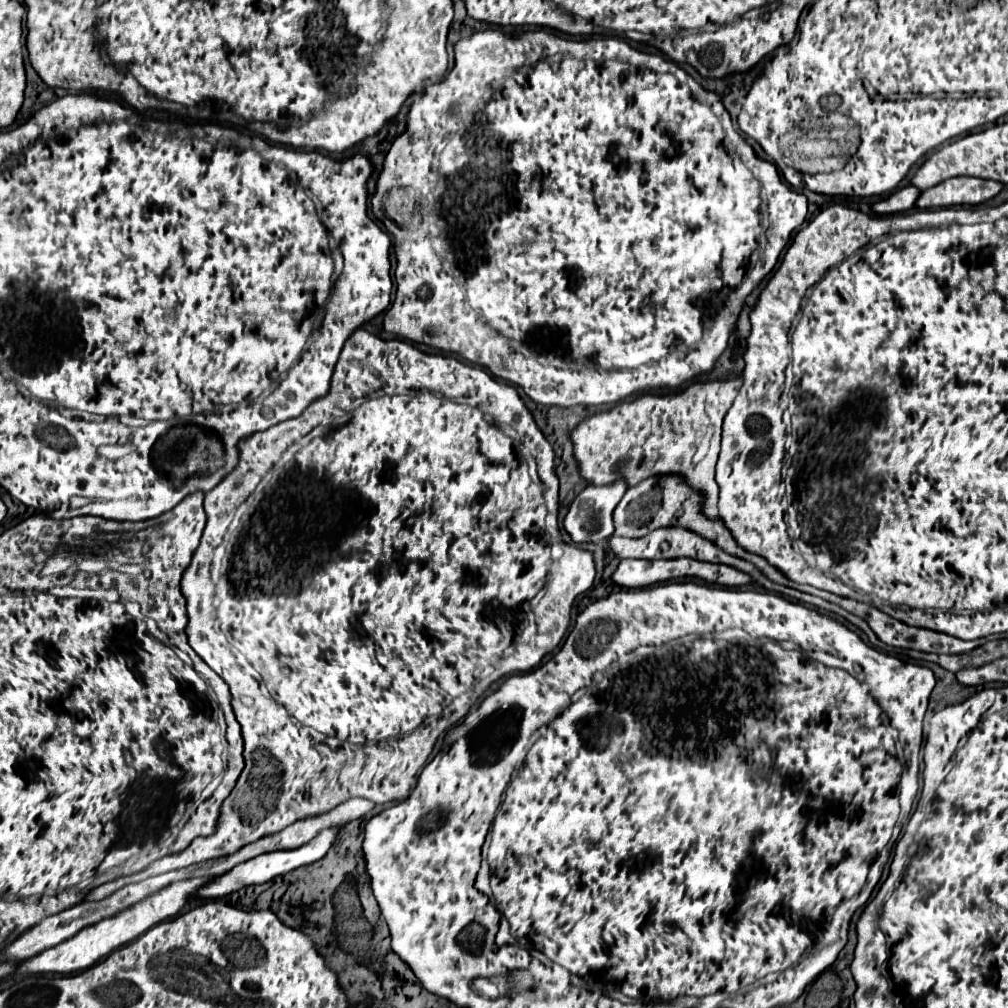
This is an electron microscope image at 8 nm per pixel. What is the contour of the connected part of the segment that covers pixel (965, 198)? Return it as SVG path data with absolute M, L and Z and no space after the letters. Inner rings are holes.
M953 177L919 195L919 209L955 207L955 205L981 205L999 195L1003 185L979 177Z

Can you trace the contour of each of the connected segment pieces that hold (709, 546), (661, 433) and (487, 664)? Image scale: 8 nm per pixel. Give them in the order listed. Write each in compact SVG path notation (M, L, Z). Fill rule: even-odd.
M663 527L663 529L655 529L651 531L649 535L645 537L639 537L639 539L629 539L629 537L611 537L609 539L609 545L613 549L613 553L617 557L627 557L627 559L675 559L675 557L691 557L691 559L699 559L699 561L723 561L725 565L735 565L737 569L743 569L745 573L751 573L751 577L755 577L755 581L759 585L763 585L765 589L769 591L775 591L775 593L781 593L781 595L787 595L787 597L793 597L797 601L803 601L803 603L809 603L809 605L815 605L819 609L825 609L829 613L835 613L835 615L841 615L841 617L853 617L853 613L847 613L843 607L839 605L833 605L821 597L813 597L813 595L807 595L807 593L801 593L801 591L795 591L795 589L789 589L789 587L783 587L779 583L773 583L771 579L767 579L751 561L745 561L745 559L739 559L739 557L733 557L729 555L727 551L723 551L721 547L717 547L713 541L705 539L705 537L699 537L697 533L691 533L689 529L685 527Z
M729 377L691 385L677 395L645 393L629 407L619 403L605 413L587 417L571 435L581 475L595 485L605 485L619 477L625 477L629 485L637 485L649 475L681 473L691 487L697 487L709 499L705 501L707 517L719 517L715 463L719 455L721 421L739 387L741 377Z
M359 328L345 341L345 345L343 345L343 351L341 351L339 361L337 361L335 371L333 371L333 379L331 379L331 389L329 389L329 393L327 393L325 397L321 397L319 401L313 401L297 419L289 419L283 421L283 423L279 423L279 425L273 425L271 429L267 429L267 431L263 431L263 433L253 433L253 435L249 435L249 437L243 437L243 439L237 443L237 451L239 451L239 463L237 463L237 467L235 467L229 475L225 475L215 489L207 491L204 495L203 507L207 516L205 535L201 537L201 543L199 543L199 547L197 547L195 553L193 553L191 567L185 569L185 583L181 581L181 591L183 591L183 595L185 595L185 599L187 599L189 623L187 623L185 633L187 633L187 637L189 637L189 645L191 645L191 649L227 683L231 696L233 697L233 711L235 711L235 715L237 715L237 721L239 721L241 727L243 727L243 739L245 739L247 783L245 783L245 785L235 785L235 789L231 791L231 795L223 801L223 805L221 805L221 821L219 821L219 825L217 825L217 831L215 831L211 837L199 837L199 839L195 839L185 851L181 851L181 853L177 853L177 855L163 857L163 859L151 863L143 873L137 873L137 875L131 875L131 877L125 877L125 879L119 879L119 881L105 883L105 885L93 889L85 899L103 899L103 897L111 895L111 891L115 891L115 889L119 889L119 887L123 887L123 885L127 885L127 883L131 883L131 881L141 881L143 877L159 875L159 873L173 871L173 869L179 869L179 867L189 867L189 865L195 865L195 863L201 863L201 861L207 861L207 859L223 857L223 855L227 855L227 853L235 853L235 851L239 851L241 847L245 847L245 845L249 845L249 843L253 843L253 841L259 841L259 839L263 839L263 837L269 837L269 835L275 835L275 833L283 831L285 827L289 827L289 825L295 823L295 821L309 819L309 817L317 817L319 813L327 813L327 811L335 809L337 805L341 805L341 803L345 803L345 801L349 801L349 799L353 799L353 797L369 799L369 801L373 801L375 805L385 805L385 803L391 803L391 801L397 801L397 799L405 799L405 797L411 793L411 787L413 787L413 781L415 781L417 771L425 765L429 753L433 751L433 745L435 745L437 737L439 737L447 727L459 723L459 719L469 711L471 703L481 695L481 693L477 693L477 687L471 689L473 683L477 681L477 677L479 677L481 673L493 673L493 675L491 675L491 683L493 683L497 677L502 678L503 676L514 673L523 673L523 671L529 671L531 667L535 667L535 665L543 659L543 655L551 653L551 651L559 645L559 641L563 639L563 635L565 635L565 631L567 631L567 627L569 627L569 621L571 621L569 613L571 613L571 605L573 605L575 597L577 597L579 593L585 593L585 591L593 585L593 581L595 581L595 559L593 559L593 553L591 553L591 551L579 549L577 545L565 545L565 555L558 560L551 559L551 541L549 541L549 533L547 532L549 532L549 526L558 526L556 517L560 508L559 479L557 479L557 473L555 473L555 453L553 453L553 447L549 445L548 441L545 441L545 436L539 431L539 427L535 425L529 409L525 407L523 399L517 395L514 387L503 382L498 382L482 367L461 363L461 361L457 361L457 359L453 359L453 357L445 357L445 355L423 353L421 349L417 349L417 347L415 347L413 343L409 343L409 341L401 341L401 339L383 341L383 339L379 339L378 336L369 333L363 328ZM475 407L479 407L481 411L485 411L487 417L489 417L491 421L495 421L495 423L487 421L487 419L483 417L483 413L479 413L479 409L475 409ZM508 430L509 432L517 431L519 435L523 435L523 444L515 444L513 439L509 439L506 435ZM263 479L269 479L269 487L267 487L267 489L265 489L265 485L259 485ZM261 501L263 501L265 505L269 503L269 517L267 517L267 513L265 513L265 517L263 517L263 509L257 511L259 507L265 507ZM259 517L265 521L265 543L259 541ZM221 543L223 545L222 558L223 563L225 563L223 567L231 569L231 573L235 573L235 569L243 569L243 571L245 571L247 567L239 567L239 565L249 565L249 561L253 561L253 591L219 593L219 589L217 589L217 597L221 597L219 619L221 619L221 625L223 625L225 634L221 634L218 631L220 621L215 617L215 606L213 604L215 585L213 585L211 579L209 579L209 569L211 569L211 561L213 561L213 549L218 548L218 545L221 545ZM545 579L547 579L547 593L545 593L545 597L541 599L541 603L535 607L535 617L537 617L537 633L539 633L539 635L549 635L549 637L551 637L551 643L545 645L545 647L537 647L535 643L518 646L516 644L517 642L514 642L515 633L517 633L517 629L519 629L521 617L525 617L525 605L543 589ZM289 713L291 713L295 719L299 719L303 725L311 725L310 729L303 729L303 725L297 725L297 721L293 721L293 717L291 717Z

